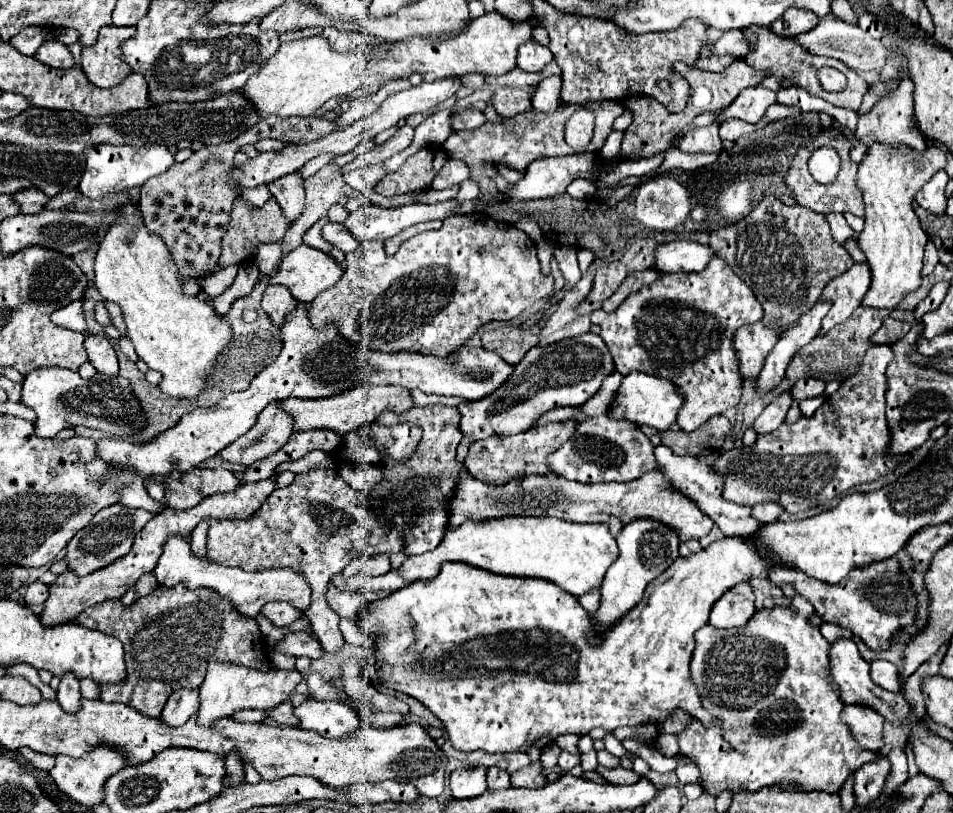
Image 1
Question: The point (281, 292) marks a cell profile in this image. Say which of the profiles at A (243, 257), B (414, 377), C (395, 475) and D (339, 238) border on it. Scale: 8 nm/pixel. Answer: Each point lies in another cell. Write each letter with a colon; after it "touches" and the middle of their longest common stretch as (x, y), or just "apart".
A: apart
B: touches (289, 314)
C: apart
D: apart

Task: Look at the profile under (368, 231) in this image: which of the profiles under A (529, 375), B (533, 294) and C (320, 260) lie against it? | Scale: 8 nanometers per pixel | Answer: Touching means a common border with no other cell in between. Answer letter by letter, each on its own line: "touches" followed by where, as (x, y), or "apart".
A: apart
B: touches (459, 214)
C: apart

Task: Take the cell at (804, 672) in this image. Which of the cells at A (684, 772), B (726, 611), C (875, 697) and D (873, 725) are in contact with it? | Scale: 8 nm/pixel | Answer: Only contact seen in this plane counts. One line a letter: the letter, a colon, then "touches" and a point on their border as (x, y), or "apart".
A: touches (700, 772)
B: touches (733, 627)
C: touches (832, 677)
D: touches (853, 734)

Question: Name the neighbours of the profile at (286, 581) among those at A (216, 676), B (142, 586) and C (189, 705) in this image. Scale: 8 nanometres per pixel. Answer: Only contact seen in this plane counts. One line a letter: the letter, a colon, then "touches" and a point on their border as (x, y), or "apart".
A: apart
B: touches (156, 578)
C: apart

